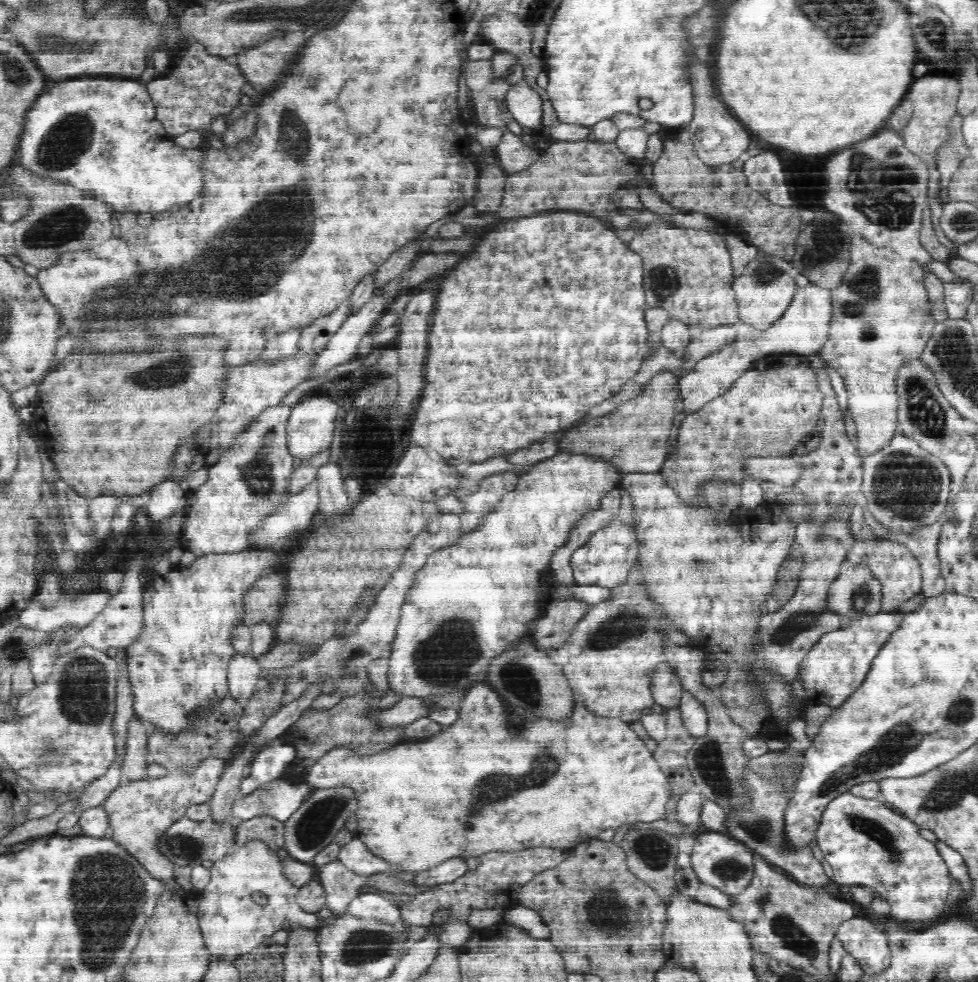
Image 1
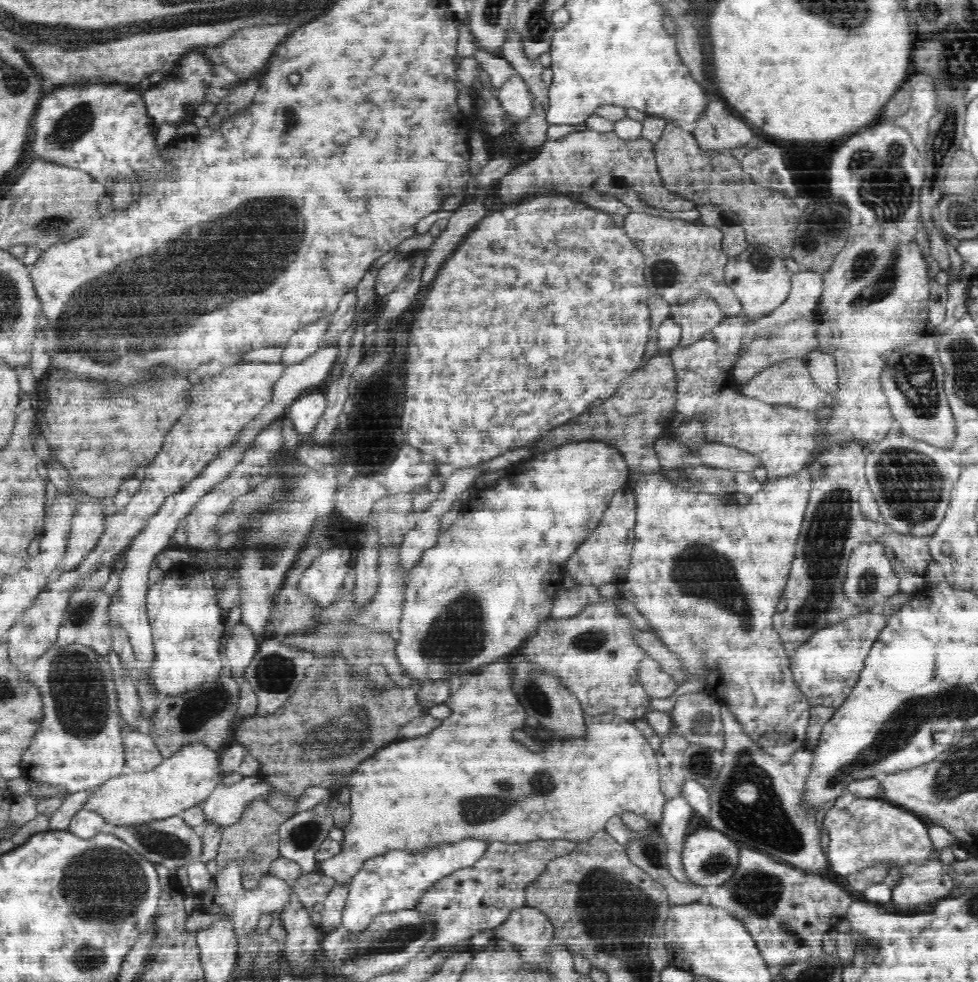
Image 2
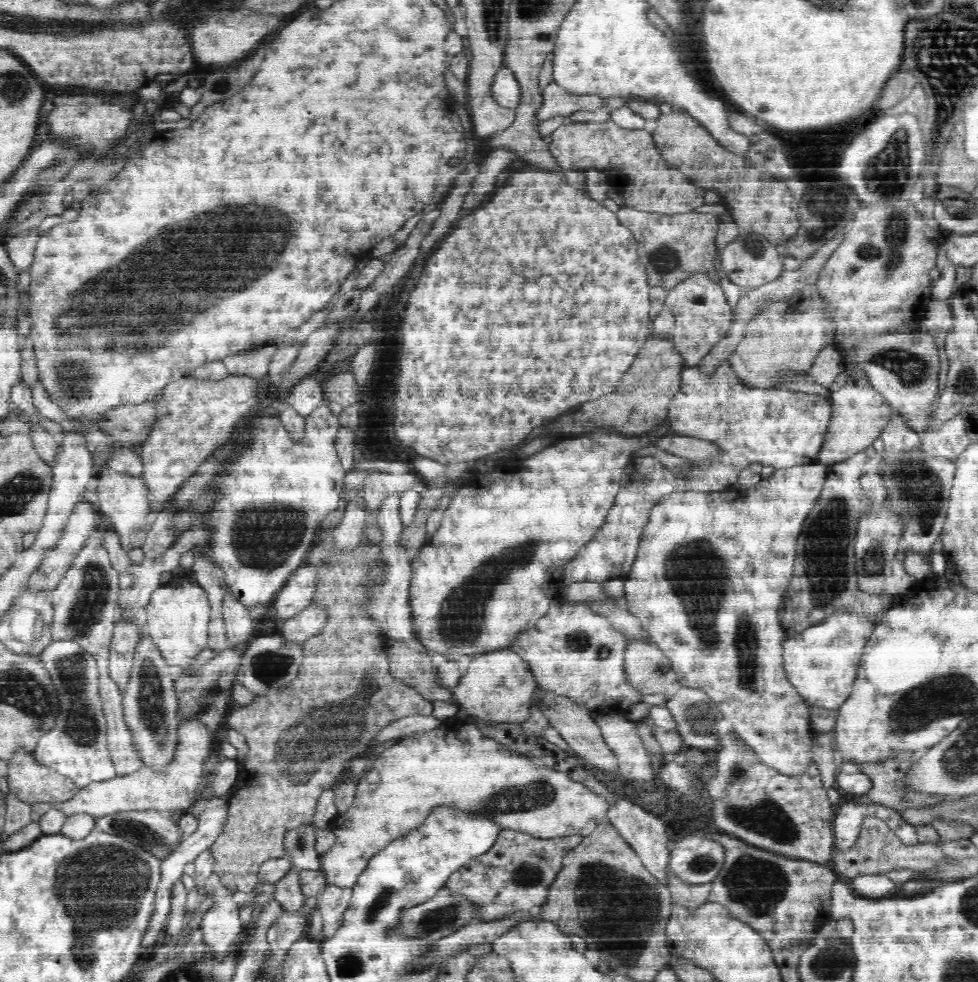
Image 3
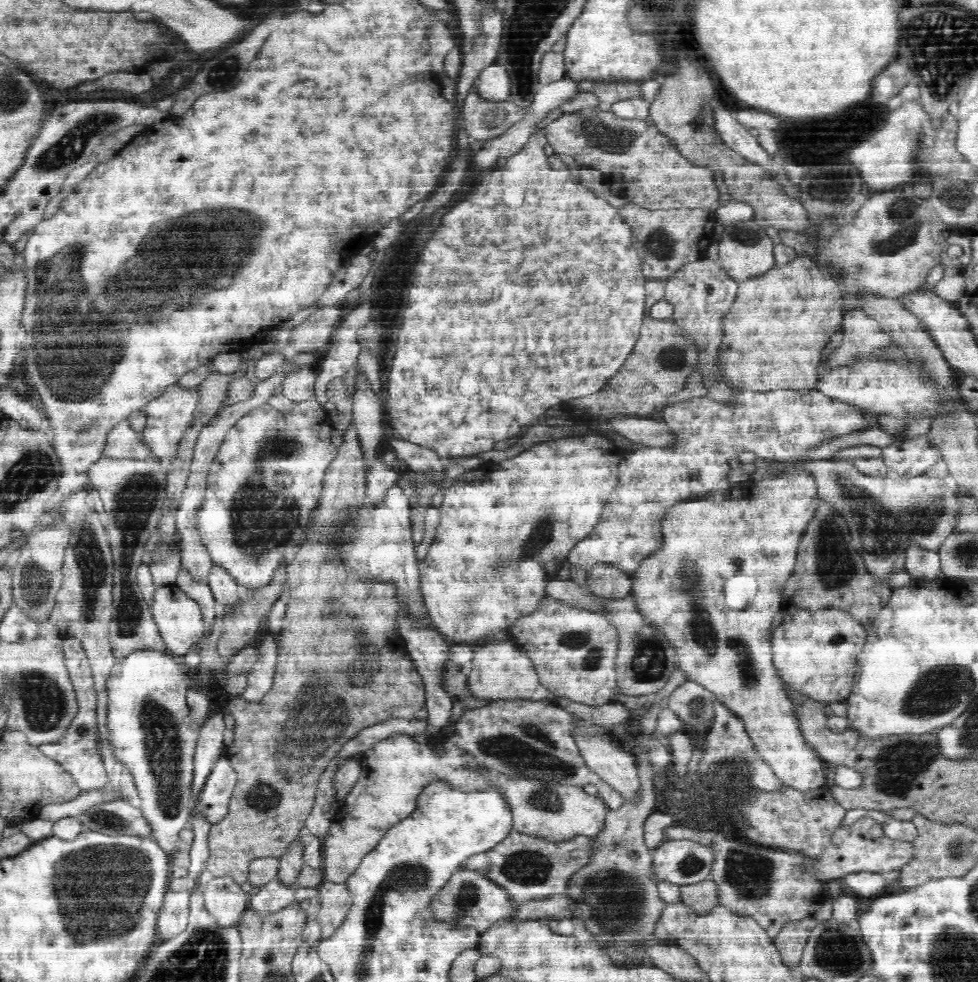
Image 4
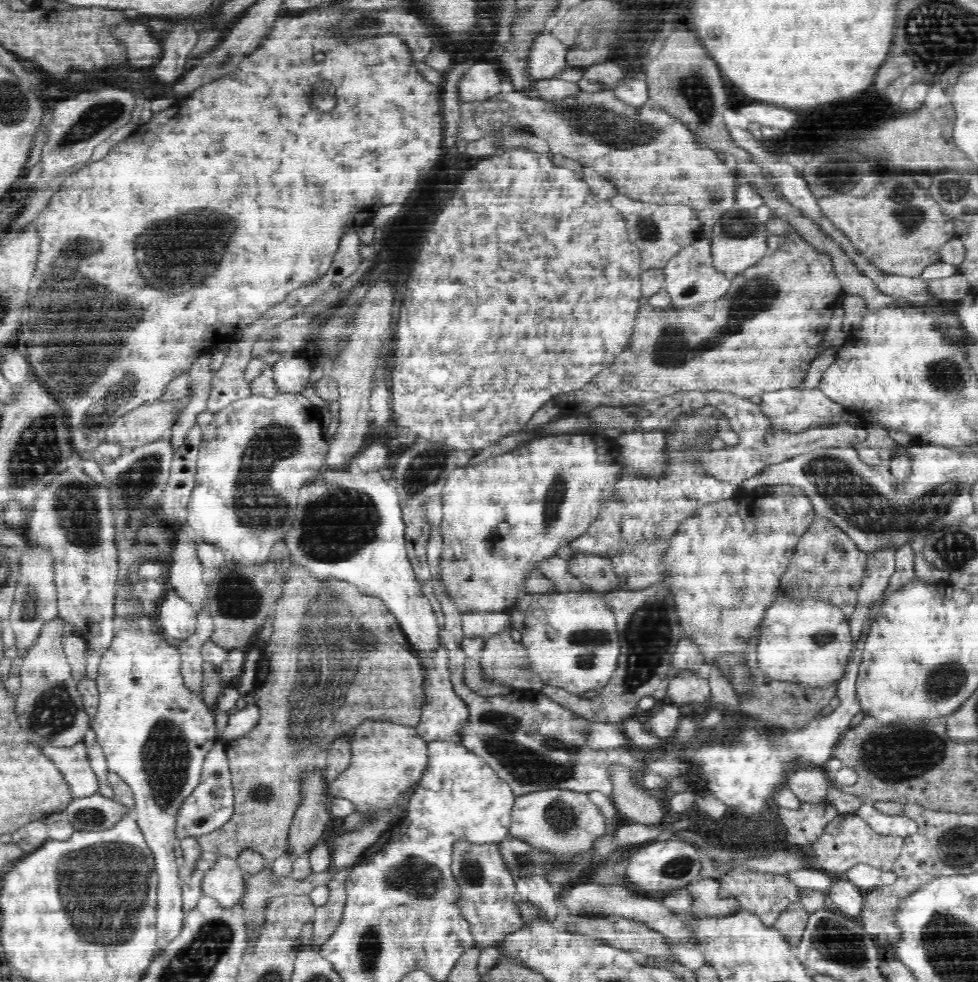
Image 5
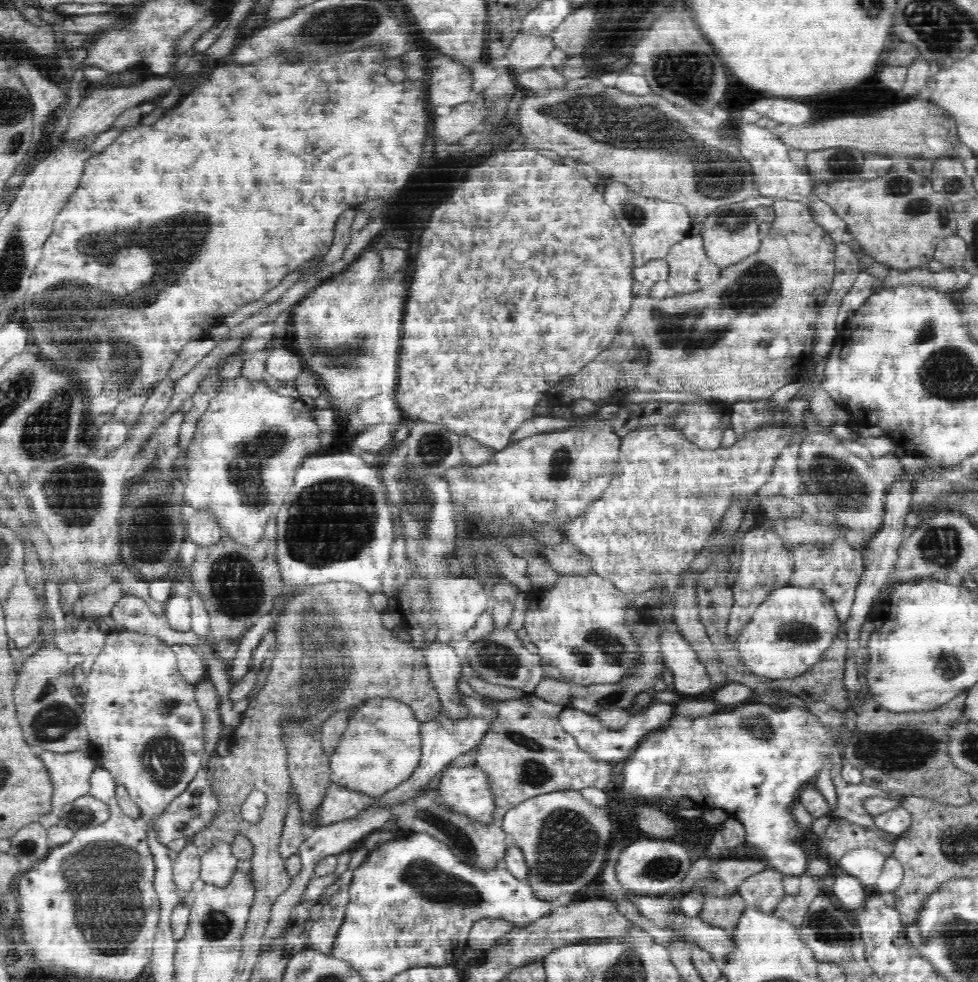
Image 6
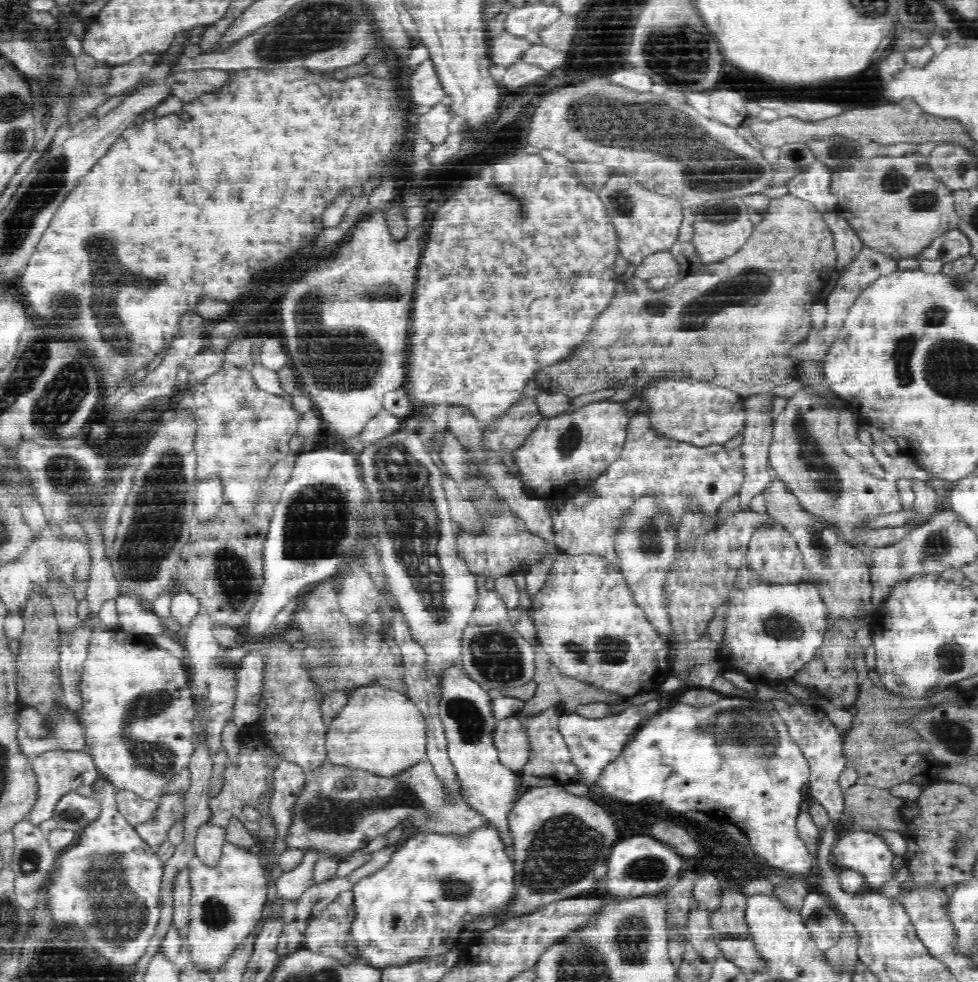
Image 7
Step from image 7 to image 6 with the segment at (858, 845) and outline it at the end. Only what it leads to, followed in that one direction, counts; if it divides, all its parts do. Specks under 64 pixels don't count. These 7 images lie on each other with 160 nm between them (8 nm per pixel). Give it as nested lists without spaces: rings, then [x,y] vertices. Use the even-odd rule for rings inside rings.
[[[860,846],[846,850],[838,860],[844,872],[857,876],[865,886],[876,884],[888,854],[875,846]]]

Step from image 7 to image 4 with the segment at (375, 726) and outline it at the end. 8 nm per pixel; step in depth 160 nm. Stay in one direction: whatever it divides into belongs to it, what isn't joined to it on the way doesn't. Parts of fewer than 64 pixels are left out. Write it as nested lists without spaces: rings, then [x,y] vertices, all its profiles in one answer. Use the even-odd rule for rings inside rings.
[[[406,733],[392,734],[374,744],[374,748],[366,749],[356,755],[360,765],[360,776],[352,784],[352,789],[341,801],[344,804],[342,814],[331,818],[328,832],[323,839],[323,878],[333,882],[344,883],[355,868],[358,868],[361,858],[390,830],[394,824],[406,818],[416,808],[416,796],[422,786],[430,782],[434,774],[445,776],[454,789],[470,791],[484,789],[486,779],[480,775],[472,775],[466,769],[466,756],[470,754],[463,750],[448,746],[442,755],[434,755],[422,740]]]

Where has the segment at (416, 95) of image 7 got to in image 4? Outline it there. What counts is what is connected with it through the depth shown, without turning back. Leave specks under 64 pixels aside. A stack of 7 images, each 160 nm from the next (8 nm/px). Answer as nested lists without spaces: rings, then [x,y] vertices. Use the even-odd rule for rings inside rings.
[[[498,62],[486,65],[474,82],[474,91],[478,97],[489,101],[509,100],[510,81],[506,69]]]

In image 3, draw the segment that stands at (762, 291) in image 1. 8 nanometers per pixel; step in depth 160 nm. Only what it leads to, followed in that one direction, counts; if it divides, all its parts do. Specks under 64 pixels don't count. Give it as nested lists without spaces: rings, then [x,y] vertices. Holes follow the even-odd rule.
[[[751,231],[726,244],[720,257],[720,266],[729,280],[746,290],[772,282],[784,269],[776,246],[762,234]]]

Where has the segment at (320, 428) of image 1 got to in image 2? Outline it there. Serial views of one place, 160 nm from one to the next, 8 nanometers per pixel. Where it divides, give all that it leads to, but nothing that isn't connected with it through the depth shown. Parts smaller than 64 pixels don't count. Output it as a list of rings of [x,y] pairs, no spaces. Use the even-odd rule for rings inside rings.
[[[311,389],[290,404],[287,412],[291,414],[293,426],[299,434],[308,436],[312,434],[318,418],[322,416],[322,412],[326,408],[326,403],[324,392]]]

